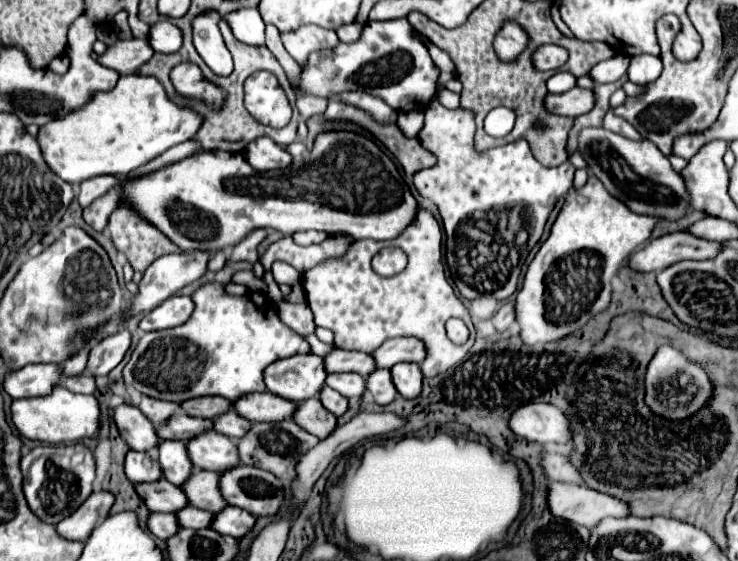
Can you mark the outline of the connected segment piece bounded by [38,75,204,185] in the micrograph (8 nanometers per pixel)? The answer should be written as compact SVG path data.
M124 75L112 91L94 95L80 111L40 127L38 143L52 171L76 185L96 175L126 175L166 149L192 139L202 127L200 123L204 117L192 107L176 105L156 77Z

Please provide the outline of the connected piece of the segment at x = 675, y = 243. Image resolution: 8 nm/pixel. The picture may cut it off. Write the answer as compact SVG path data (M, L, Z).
M670 233L648 241L642 249L628 257L628 265L634 271L650 273L662 271L684 259L708 259L720 251L720 243L708 243L688 233Z

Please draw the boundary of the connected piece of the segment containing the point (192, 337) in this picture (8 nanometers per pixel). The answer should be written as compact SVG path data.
M204 283L198 287L190 299L194 301L192 317L178 327L144 333L132 351L128 365L124 367L126 385L132 385L140 393L182 403L184 399L194 399L202 395L220 395L228 401L236 401L244 393L266 391L264 387L264 369L282 359L298 353L308 353L308 343L294 331L290 331L276 313L276 303L262 291L248 291L246 295L230 295L226 293L226 285L222 283Z

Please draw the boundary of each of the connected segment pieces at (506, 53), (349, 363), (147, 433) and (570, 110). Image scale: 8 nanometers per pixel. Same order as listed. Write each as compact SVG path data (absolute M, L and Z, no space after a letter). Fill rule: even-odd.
M506 23L494 39L494 49L500 55L500 59L512 61L526 47L526 43L528 43L526 37L528 35L524 35L522 27L516 27L516 23Z
M332 349L324 357L324 369L328 373L340 373L340 371L356 371L362 377L370 375L376 365L372 363L372 357L368 353L360 351L344 351L344 349Z
M120 403L114 407L114 423L120 431L120 437L130 445L130 449L136 451L152 451L158 443L154 425L148 421L148 417L142 415L142 411L134 405Z
M574 87L558 95L548 93L544 97L544 107L548 113L554 113L554 115L578 117L582 113L588 113L594 107L594 95L590 89L580 89L580 87Z

